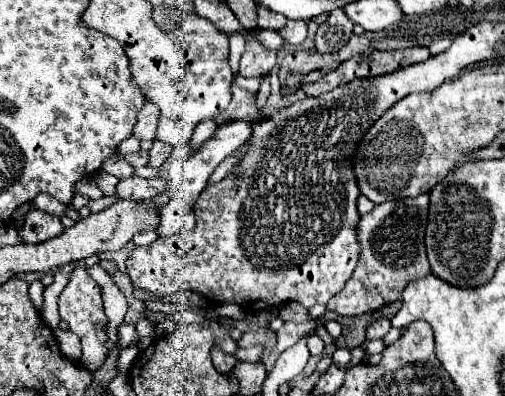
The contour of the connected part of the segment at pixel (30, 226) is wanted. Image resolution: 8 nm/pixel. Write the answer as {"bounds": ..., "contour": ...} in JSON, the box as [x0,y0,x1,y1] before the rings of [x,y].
{"bounds":[20,210,64,244],"contour":[[[30,210],[24,216],[20,238],[24,242],[38,244],[38,242],[46,242],[46,240],[58,236],[62,230],[64,230],[64,226],[62,226],[60,218],[54,218],[50,214],[42,214],[42,210]]]}

